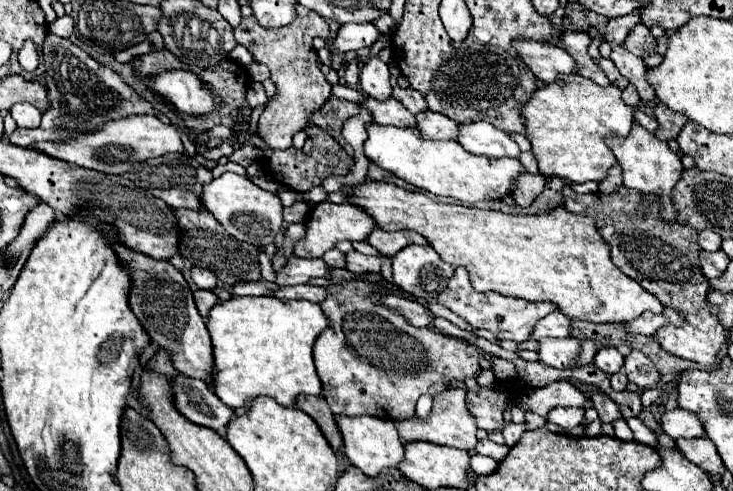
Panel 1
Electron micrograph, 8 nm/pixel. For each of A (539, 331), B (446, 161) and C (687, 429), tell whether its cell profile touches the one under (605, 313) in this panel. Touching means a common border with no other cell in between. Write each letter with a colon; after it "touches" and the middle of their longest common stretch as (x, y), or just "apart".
A: touches (563, 314)
B: touches (463, 204)
C: apart

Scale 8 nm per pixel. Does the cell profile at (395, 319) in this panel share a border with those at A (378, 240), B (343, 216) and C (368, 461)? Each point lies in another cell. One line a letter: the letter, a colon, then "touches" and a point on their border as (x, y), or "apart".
A: apart
B: apart
C: touches (365, 415)

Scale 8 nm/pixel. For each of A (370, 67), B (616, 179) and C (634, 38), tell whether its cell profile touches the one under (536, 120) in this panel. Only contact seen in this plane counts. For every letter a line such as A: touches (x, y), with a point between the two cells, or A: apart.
A: apart
B: touches (607, 172)
C: apart

